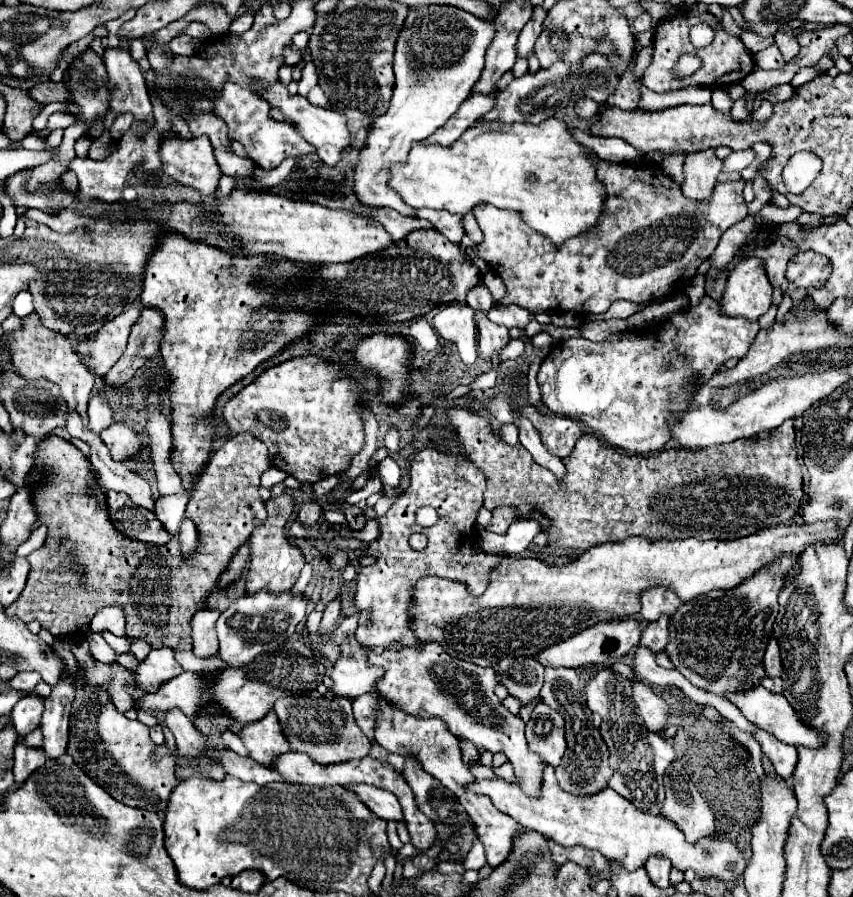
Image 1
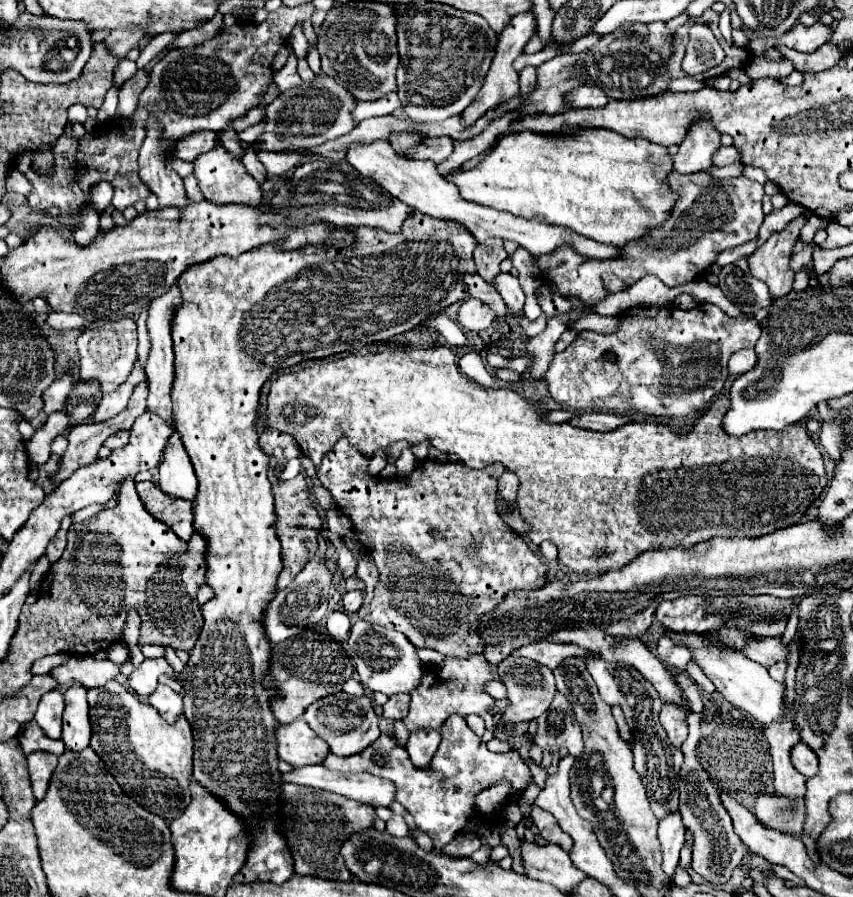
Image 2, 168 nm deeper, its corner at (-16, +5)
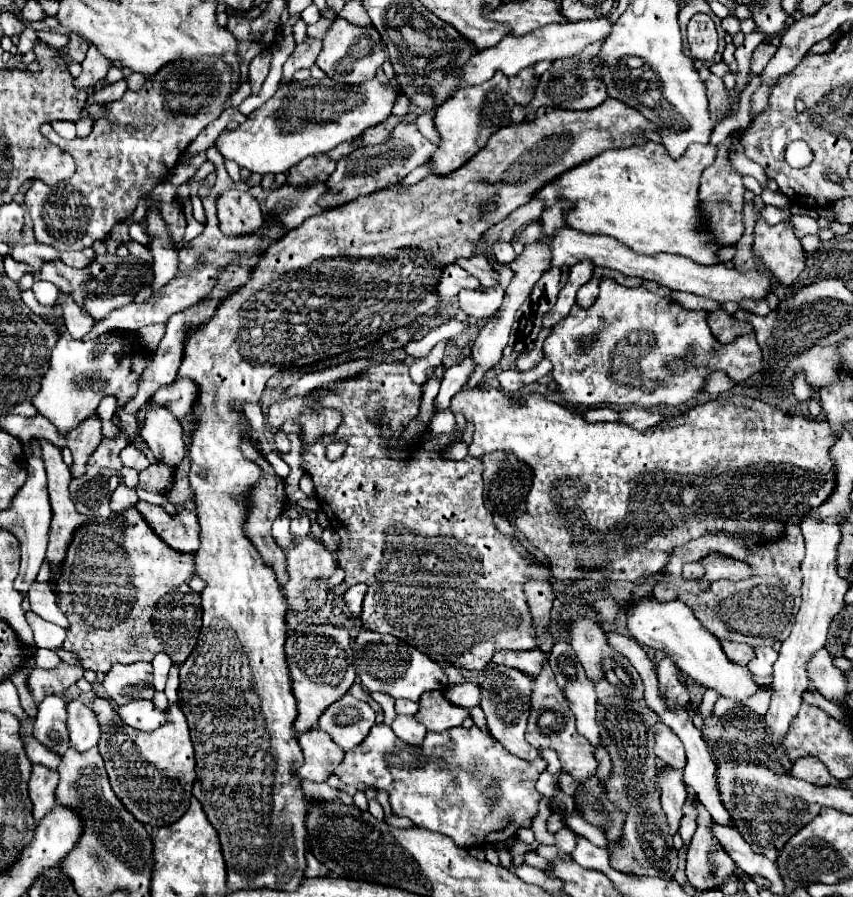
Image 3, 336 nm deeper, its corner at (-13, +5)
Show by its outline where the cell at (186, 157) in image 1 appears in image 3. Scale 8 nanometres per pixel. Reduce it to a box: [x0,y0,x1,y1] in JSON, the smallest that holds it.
[217,191,263,237]

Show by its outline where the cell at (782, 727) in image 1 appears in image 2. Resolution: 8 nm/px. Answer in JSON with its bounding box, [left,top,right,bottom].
[676,633,784,725]

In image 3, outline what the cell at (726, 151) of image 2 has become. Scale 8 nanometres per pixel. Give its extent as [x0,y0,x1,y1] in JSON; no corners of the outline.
[535,143,725,265]

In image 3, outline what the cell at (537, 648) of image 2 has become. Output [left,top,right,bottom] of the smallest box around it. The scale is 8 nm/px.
[491,649,545,677]

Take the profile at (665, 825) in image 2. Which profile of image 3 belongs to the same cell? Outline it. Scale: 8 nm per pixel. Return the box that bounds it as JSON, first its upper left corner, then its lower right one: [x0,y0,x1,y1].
[659,765,687,835]

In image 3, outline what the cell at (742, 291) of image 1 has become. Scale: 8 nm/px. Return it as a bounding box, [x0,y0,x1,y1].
[753,219,805,285]

